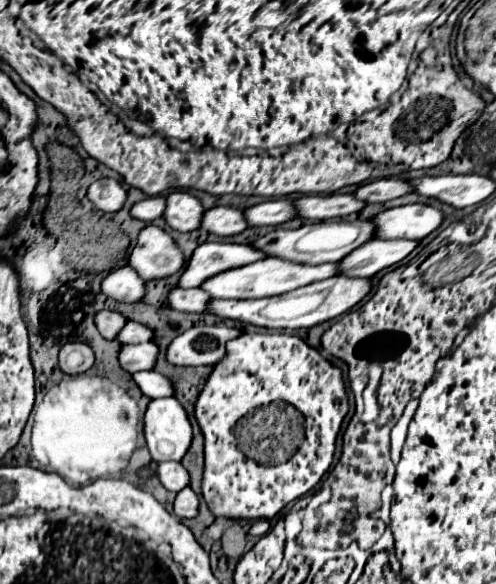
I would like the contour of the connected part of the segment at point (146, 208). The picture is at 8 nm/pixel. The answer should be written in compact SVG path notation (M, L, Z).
M148 196L140 202L136 202L132 208L130 208L130 214L138 220L144 220L144 222L152 222L156 220L158 216L162 216L166 208L166 200L164 196Z

